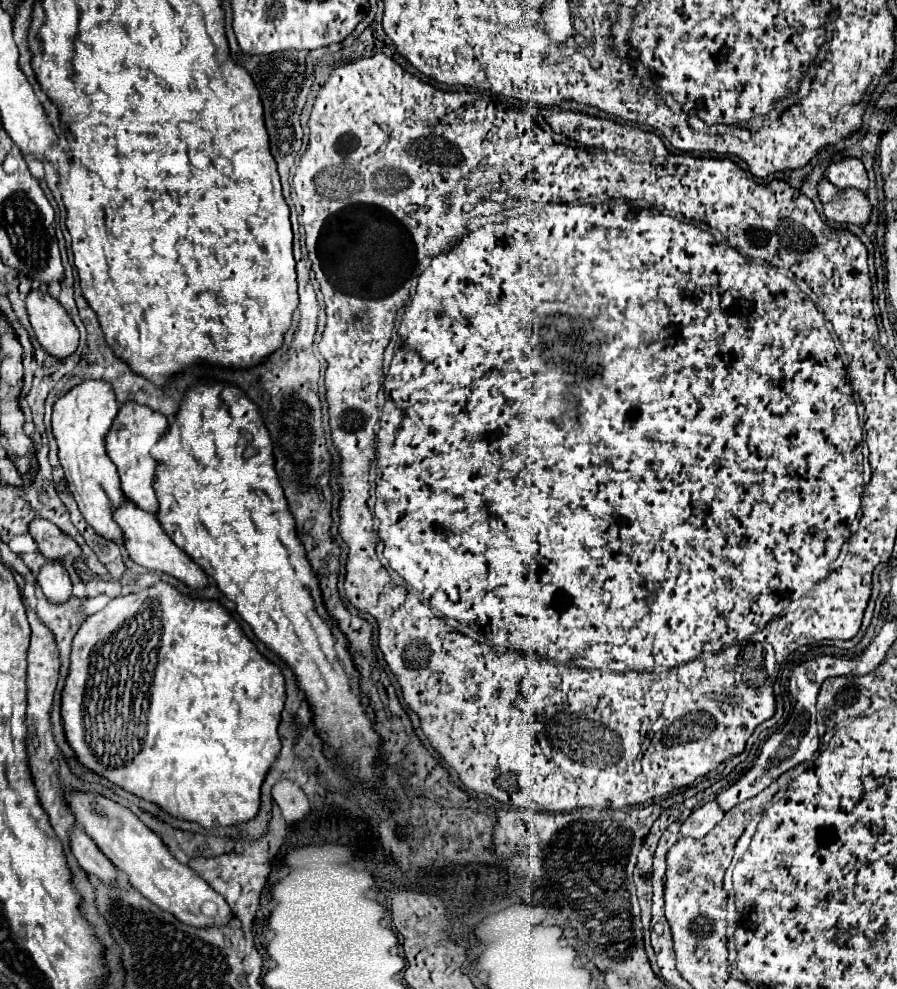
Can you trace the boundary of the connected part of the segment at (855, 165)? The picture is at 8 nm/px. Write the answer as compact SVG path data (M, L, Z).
M844 156L838 162L832 162L826 168L826 178L838 188L858 188L862 192L866 192L868 188L868 176L864 164L852 156Z

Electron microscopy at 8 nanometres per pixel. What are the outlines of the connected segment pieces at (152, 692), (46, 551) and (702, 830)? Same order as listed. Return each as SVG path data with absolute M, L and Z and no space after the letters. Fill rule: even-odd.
M158 582L146 590L140 590L136 594L126 594L110 600L106 608L96 612L94 616L86 618L80 626L80 630L74 636L72 642L72 654L70 654L70 668L66 676L66 684L62 688L62 726L64 736L70 748L74 750L76 762L84 766L88 772L106 778L108 784L122 786L122 790L134 794L136 798L148 800L156 806L160 806L166 814L178 820L196 822L202 828L230 828L240 826L244 822L250 822L260 812L260 788L272 768L272 764L280 756L280 736L278 736L278 716L284 708L284 678L280 674L280 668L272 662L268 662L256 646L246 638L238 622L230 616L230 612L220 606L214 600L200 600L178 594L170 584Z
M34 520L30 524L30 534L36 540L40 554L44 554L50 560L64 560L66 556L74 558L82 556L80 546L48 520Z
M712 800L712 802L706 802L704 806L696 808L688 820L680 826L680 834L682 836L690 836L690 838L702 838L706 836L720 820L724 818L724 812L718 808L718 804Z

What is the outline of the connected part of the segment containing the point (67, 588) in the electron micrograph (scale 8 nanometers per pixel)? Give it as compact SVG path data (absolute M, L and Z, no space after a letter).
M48 562L38 572L38 584L48 598L48 602L64 604L64 600L70 600L72 596L72 582L62 568L62 562Z

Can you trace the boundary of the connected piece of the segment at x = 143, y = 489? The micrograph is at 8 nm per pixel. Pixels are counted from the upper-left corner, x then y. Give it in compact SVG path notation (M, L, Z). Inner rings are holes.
M124 404L120 408L120 412L114 418L112 430L106 436L106 450L110 460L116 464L118 468L118 476L122 482L122 490L128 496L128 500L132 500L138 508L144 508L146 512L158 514L158 498L156 498L156 490L154 490L154 472L156 472L156 458L152 456L152 446L164 436L168 428L168 420L158 414L152 412L148 406L140 406L140 404Z

